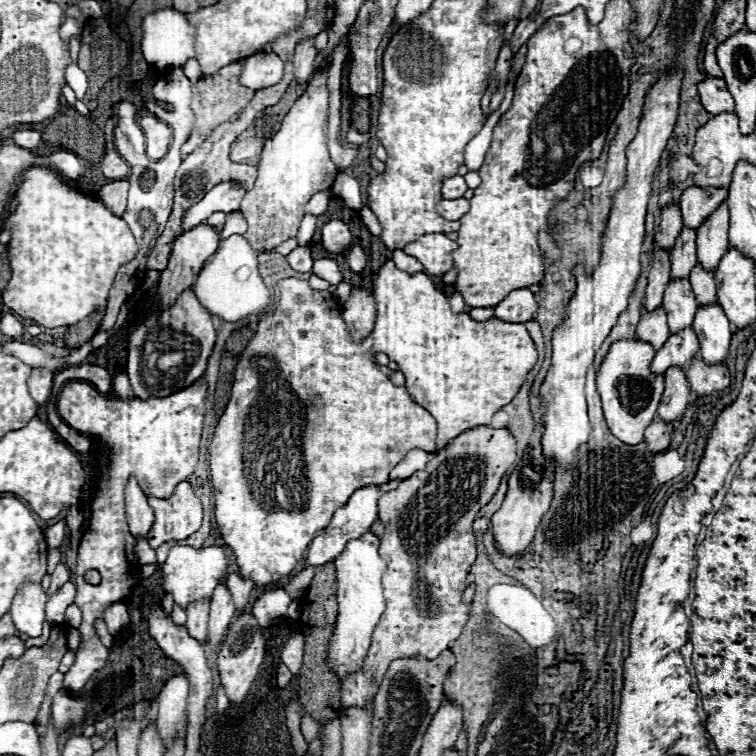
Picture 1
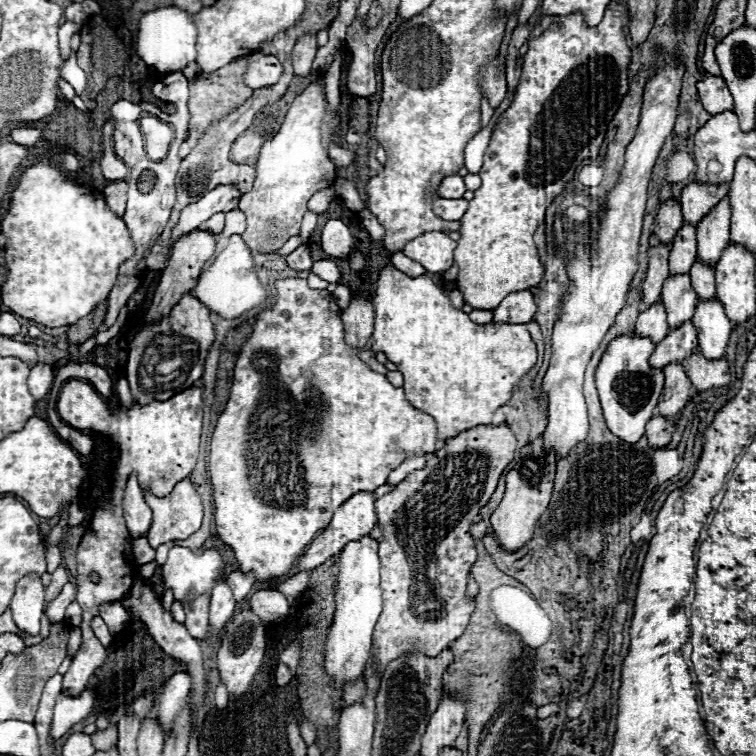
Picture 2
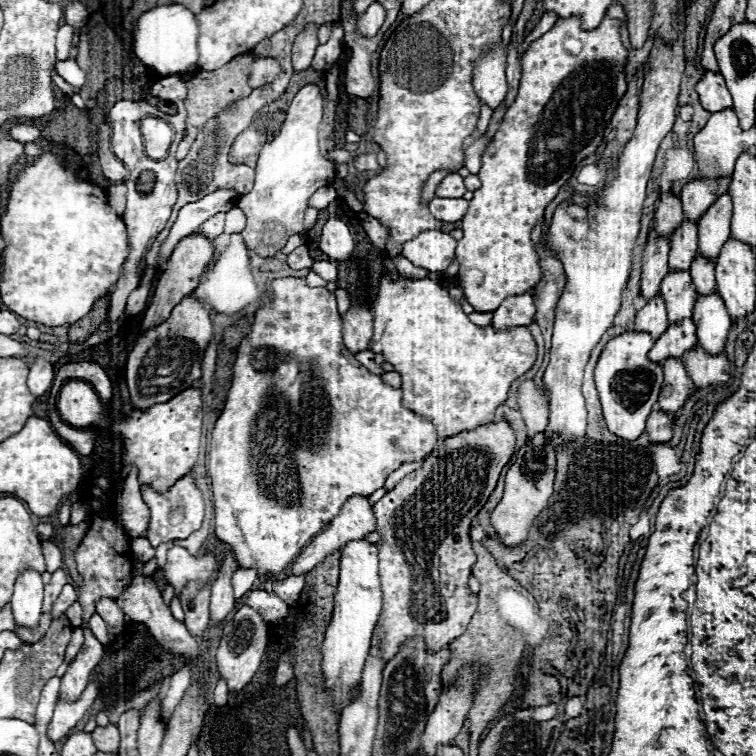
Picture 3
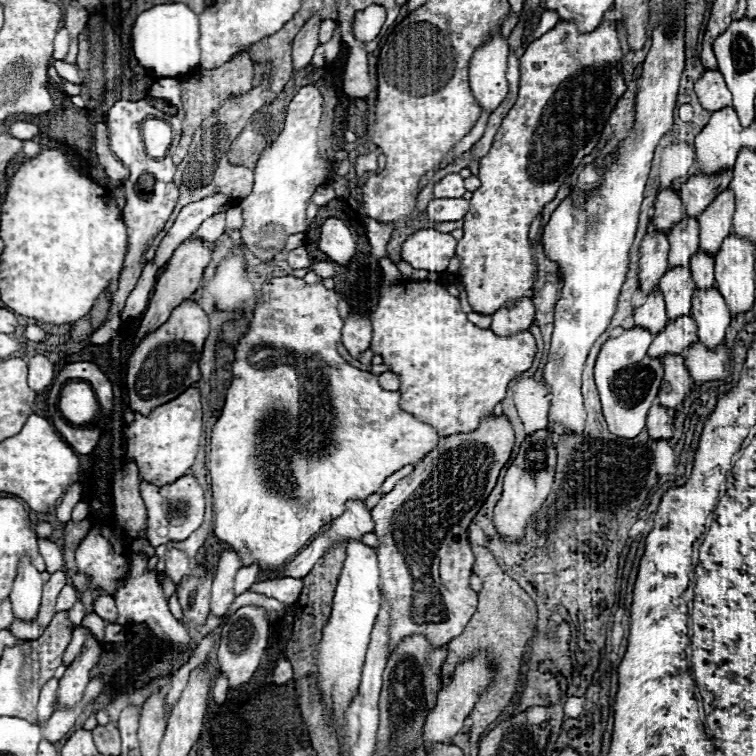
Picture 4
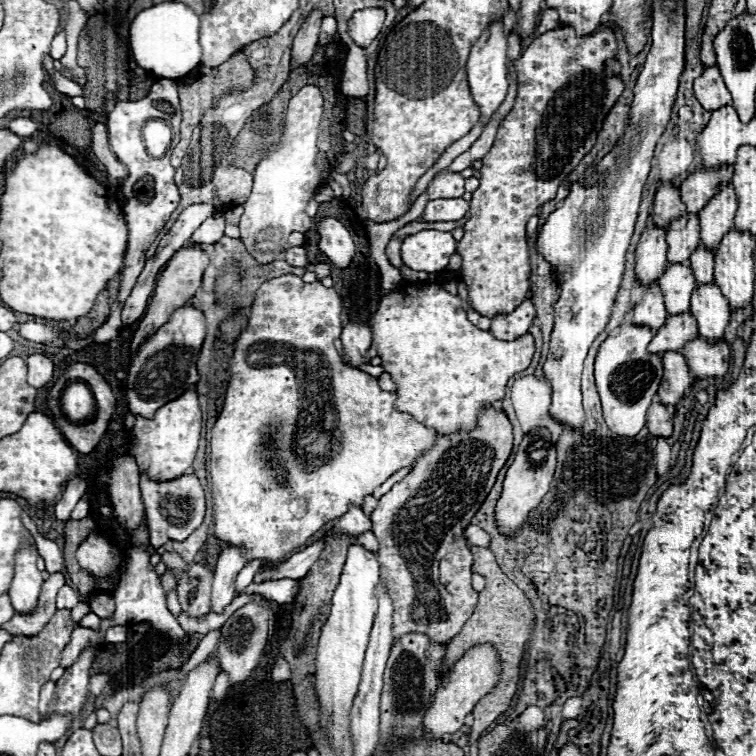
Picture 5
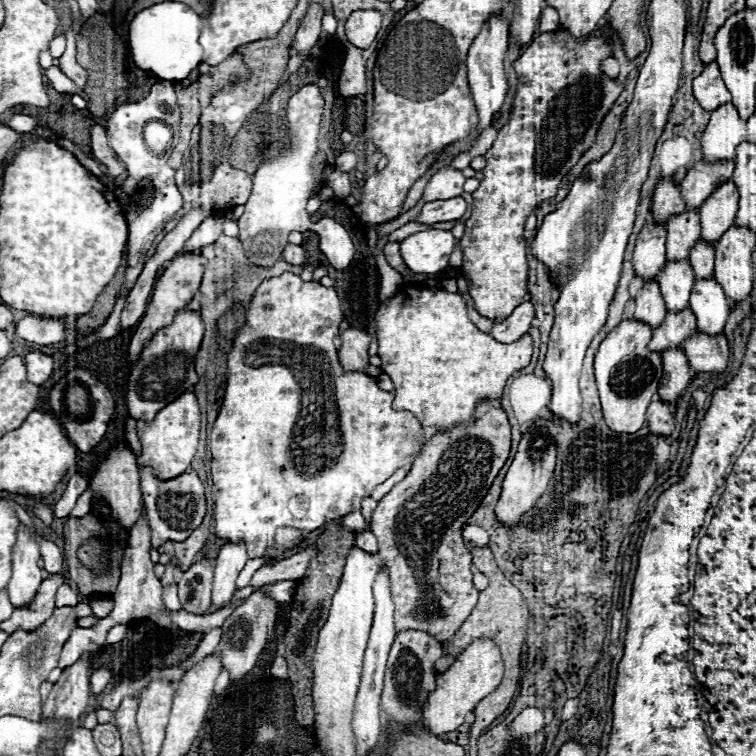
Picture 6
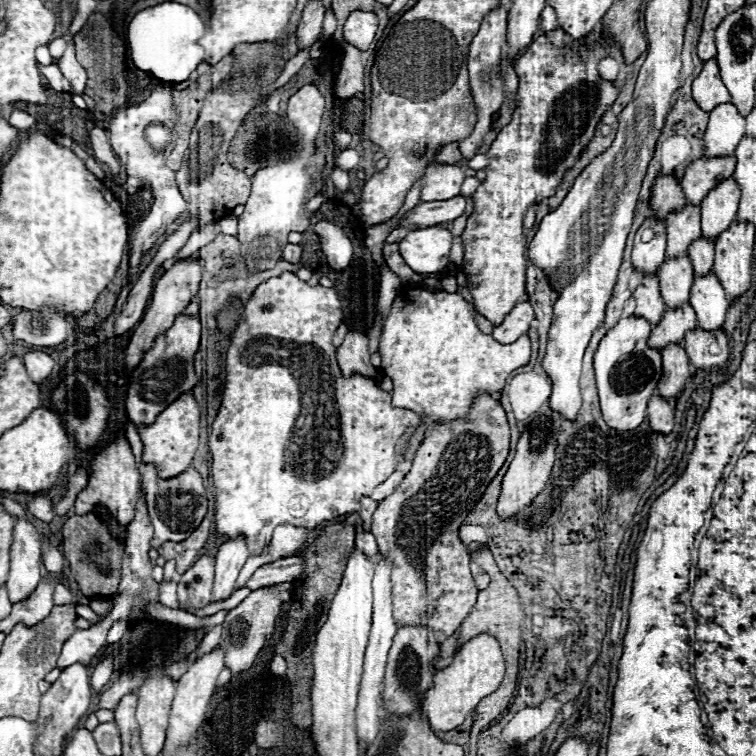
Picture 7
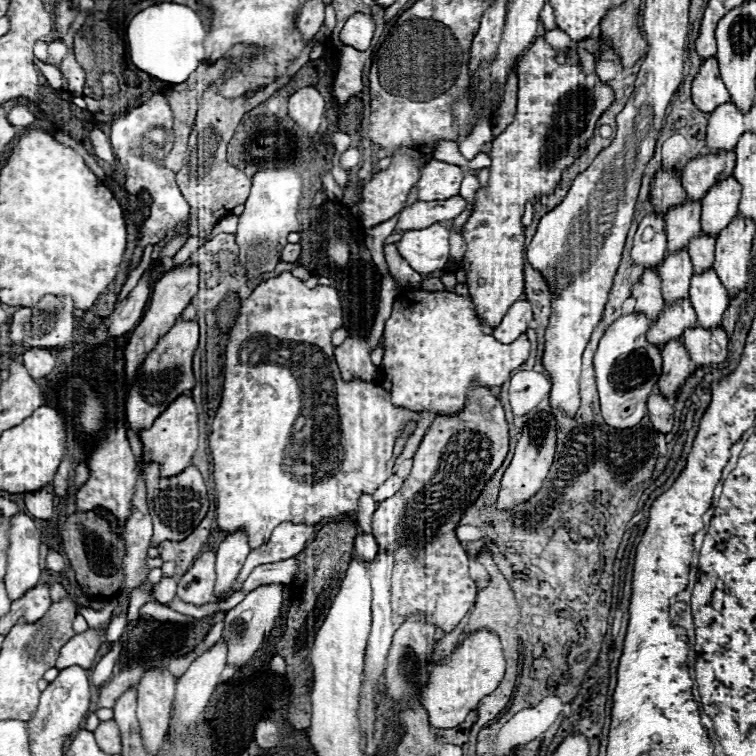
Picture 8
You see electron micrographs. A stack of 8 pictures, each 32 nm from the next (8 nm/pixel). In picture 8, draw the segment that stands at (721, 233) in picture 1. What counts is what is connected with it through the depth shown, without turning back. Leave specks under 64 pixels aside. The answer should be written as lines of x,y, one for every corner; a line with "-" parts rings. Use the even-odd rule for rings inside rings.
734,176
714,184
702,200
702,232
716,236
724,230
738,214
740,184

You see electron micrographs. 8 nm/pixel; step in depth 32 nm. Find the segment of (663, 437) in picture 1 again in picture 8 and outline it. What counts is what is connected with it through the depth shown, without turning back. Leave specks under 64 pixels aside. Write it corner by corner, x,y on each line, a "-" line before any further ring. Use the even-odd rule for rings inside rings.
652,392
652,396
648,396
648,414
650,414
652,426
658,432
664,432
666,434
666,432
672,430
674,408
666,400
666,396
662,396
660,392

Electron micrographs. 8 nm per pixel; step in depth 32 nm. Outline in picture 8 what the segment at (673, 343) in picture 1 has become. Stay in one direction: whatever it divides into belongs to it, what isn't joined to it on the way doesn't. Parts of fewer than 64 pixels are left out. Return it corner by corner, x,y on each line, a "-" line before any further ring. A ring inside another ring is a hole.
680,300
680,304
668,304
660,316
650,322
646,338
654,346
664,346
668,340
682,338
686,328
696,326
696,312
688,300

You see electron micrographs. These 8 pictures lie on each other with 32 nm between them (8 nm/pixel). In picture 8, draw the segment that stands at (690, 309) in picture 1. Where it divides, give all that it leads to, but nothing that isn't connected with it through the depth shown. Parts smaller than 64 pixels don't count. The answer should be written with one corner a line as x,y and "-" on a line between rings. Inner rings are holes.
688,252
666,254
662,264
658,266
658,274
662,278
662,294
666,304
688,298
690,278
692,278
692,262

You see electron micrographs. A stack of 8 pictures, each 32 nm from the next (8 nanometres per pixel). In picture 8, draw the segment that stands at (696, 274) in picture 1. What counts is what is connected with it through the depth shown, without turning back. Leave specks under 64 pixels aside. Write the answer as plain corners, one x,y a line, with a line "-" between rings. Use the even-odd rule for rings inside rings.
700,234
700,236
696,236
696,240
688,242
688,252
690,252
692,264
694,264
694,272
704,272
712,266
714,242
716,242
714,236
704,236
704,234

